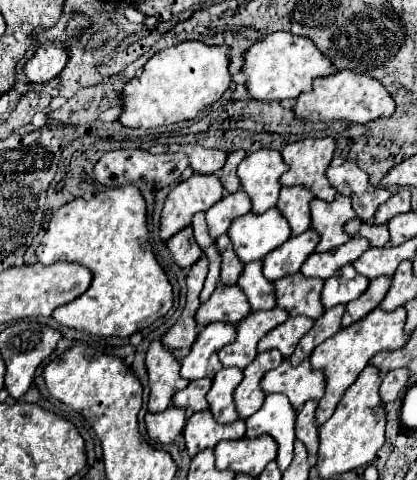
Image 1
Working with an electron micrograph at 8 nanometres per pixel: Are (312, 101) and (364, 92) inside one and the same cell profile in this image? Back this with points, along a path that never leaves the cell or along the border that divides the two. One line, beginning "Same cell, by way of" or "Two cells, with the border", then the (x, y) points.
Same cell, by way of (338, 105), (350, 95)

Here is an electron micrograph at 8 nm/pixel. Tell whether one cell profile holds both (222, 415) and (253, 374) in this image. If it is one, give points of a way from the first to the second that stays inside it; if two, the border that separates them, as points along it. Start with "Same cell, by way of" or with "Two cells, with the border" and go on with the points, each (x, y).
Two cells, with the border (239, 418), (234, 403), (234, 391), (240, 386), (242, 379), (244, 379), (243, 370)

